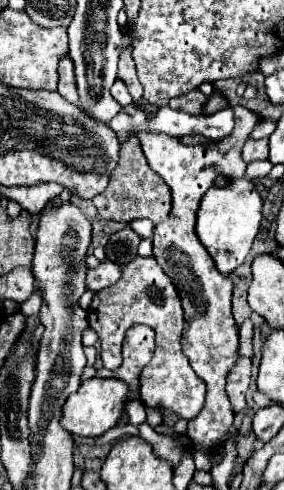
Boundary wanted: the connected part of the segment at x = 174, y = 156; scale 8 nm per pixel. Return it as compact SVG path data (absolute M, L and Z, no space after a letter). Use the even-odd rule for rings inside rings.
M236 106L234 112L234 134L230 134L230 138L222 138L222 142L186 146L178 138L166 134L128 134L140 140L150 168L162 176L162 180L170 186L172 192L170 216L166 218L166 222L160 222L154 228L154 258L178 288L186 320L182 334L182 351L190 360L192 370L208 386L204 410L192 422L188 422L188 438L206 448L220 446L220 438L226 434L234 420L234 412L230 408L230 400L224 392L224 386L228 370L238 360L238 328L230 312L232 282L228 276L218 274L214 260L210 258L210 254L206 254L206 248L198 242L198 236L194 234L194 222L200 200L206 194L206 190L214 184L214 178L242 178L246 172L246 162L242 160L240 152L252 128L258 124L258 116L242 106Z

